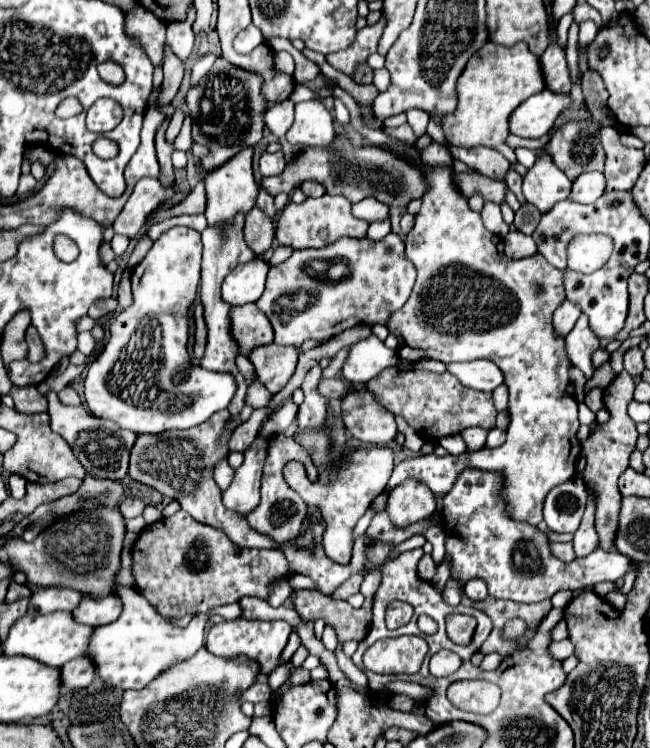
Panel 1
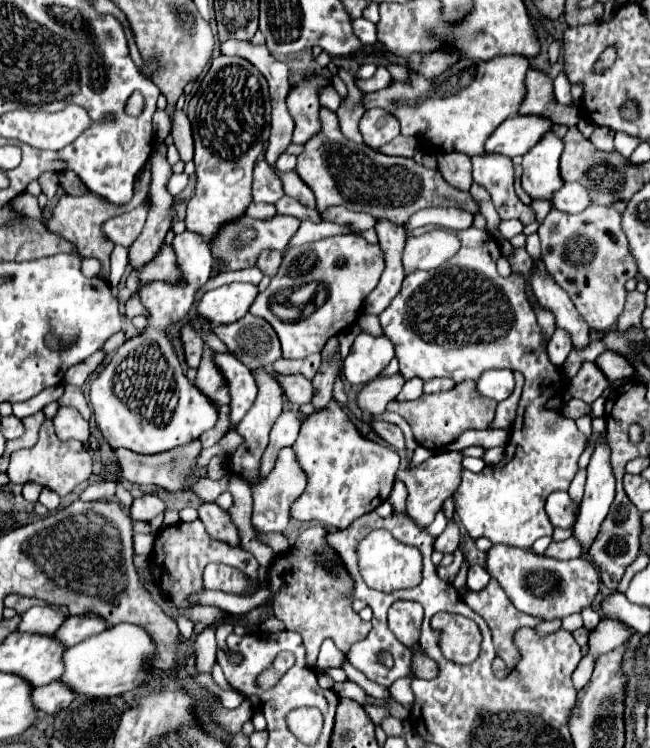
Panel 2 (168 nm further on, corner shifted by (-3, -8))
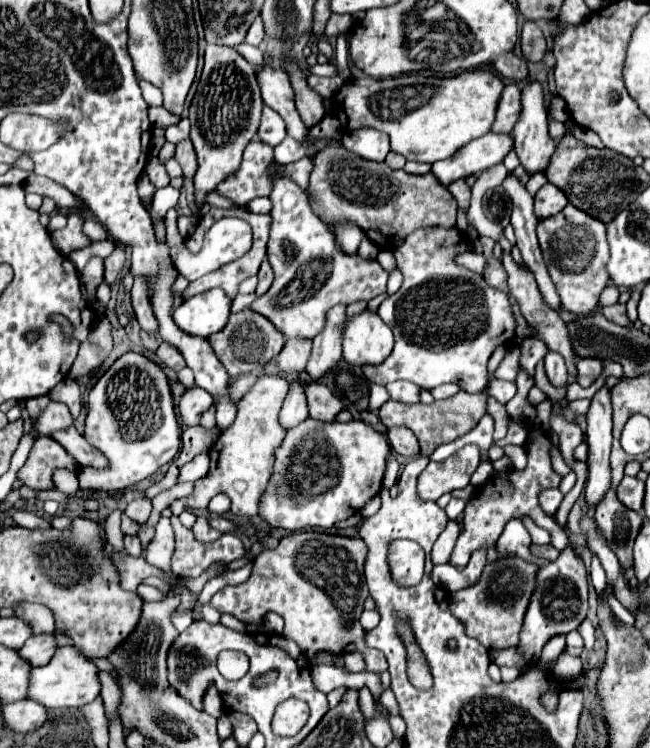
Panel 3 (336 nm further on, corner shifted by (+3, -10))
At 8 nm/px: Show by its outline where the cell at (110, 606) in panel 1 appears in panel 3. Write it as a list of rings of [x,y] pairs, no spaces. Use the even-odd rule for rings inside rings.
[[[38,634],[38,636],[28,638],[28,642],[18,652],[32,666],[44,666],[46,662],[50,662],[56,648],[58,648],[58,640],[52,634]]]

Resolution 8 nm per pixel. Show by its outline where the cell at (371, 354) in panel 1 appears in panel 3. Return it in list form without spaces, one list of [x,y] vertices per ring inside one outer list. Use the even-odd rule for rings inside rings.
[[[364,310],[348,320],[342,348],[350,368],[380,366],[390,356],[392,346],[392,330],[376,314]]]

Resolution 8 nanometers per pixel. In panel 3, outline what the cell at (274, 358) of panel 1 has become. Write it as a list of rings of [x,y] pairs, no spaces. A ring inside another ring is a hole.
[[[310,382],[304,390],[308,400],[310,418],[322,420],[322,422],[334,422],[334,416],[344,410],[344,402],[332,394],[330,388],[326,388],[320,382]]]

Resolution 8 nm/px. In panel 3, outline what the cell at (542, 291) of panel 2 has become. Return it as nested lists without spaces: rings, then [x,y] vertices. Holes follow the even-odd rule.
[[[508,176],[502,182],[502,186],[504,186],[504,190],[510,194],[510,198],[514,202],[510,224],[514,226],[516,246],[520,248],[522,260],[524,260],[526,268],[534,274],[534,278],[538,282],[538,290],[542,292],[544,302],[552,310],[558,312],[562,308],[560,298],[558,298],[558,292],[556,292],[556,288],[554,288],[554,284],[552,284],[552,280],[548,276],[548,270],[546,270],[546,264],[544,264],[544,258],[542,258],[542,252],[540,252],[540,246],[538,246],[538,240],[536,240],[538,218],[534,214],[534,200],[530,198],[526,188],[514,176]]]

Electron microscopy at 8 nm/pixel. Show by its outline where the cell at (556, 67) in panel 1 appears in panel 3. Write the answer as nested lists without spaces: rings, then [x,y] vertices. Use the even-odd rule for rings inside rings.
[[[514,82],[508,84],[502,92],[502,98],[498,102],[498,114],[496,114],[496,120],[494,120],[494,126],[492,126],[492,132],[512,132],[516,120],[520,118],[520,112],[522,112],[522,90],[520,86],[516,86]]]

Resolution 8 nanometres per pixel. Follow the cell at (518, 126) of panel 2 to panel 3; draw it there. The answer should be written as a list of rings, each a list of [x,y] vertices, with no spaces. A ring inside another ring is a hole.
[[[490,132],[466,144],[462,150],[458,150],[458,154],[434,162],[432,172],[440,182],[448,186],[458,178],[466,178],[470,174],[482,174],[486,168],[500,164],[510,150],[514,150],[514,138],[510,134]]]

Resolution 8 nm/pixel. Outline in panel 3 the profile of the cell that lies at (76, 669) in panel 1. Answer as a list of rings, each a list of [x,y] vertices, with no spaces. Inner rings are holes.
[[[22,698],[4,706],[4,718],[10,730],[32,732],[40,728],[48,718],[48,708],[36,700]]]

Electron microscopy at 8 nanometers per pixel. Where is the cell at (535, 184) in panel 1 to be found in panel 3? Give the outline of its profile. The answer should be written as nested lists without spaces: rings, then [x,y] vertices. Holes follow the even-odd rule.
[[[532,82],[522,90],[522,114],[514,130],[514,150],[528,176],[546,172],[556,150],[556,140],[548,132],[546,108],[540,84]]]

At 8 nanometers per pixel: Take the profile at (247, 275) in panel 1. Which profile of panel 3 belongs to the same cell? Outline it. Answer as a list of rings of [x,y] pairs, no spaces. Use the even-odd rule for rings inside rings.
[[[220,288],[196,294],[184,300],[172,314],[174,322],[188,334],[208,338],[214,332],[220,332],[230,316],[230,296]]]

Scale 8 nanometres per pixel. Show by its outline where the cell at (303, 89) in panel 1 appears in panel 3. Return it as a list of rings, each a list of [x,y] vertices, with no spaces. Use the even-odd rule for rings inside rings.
[[[362,126],[358,130],[350,130],[342,136],[342,144],[350,150],[356,152],[362,158],[370,158],[374,162],[380,162],[386,158],[386,154],[390,152],[390,138],[380,132],[374,130],[370,126]]]

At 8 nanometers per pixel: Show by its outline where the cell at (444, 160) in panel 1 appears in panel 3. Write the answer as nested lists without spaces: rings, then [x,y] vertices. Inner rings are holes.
[[[460,178],[456,182],[450,182],[448,190],[456,198],[456,202],[458,202],[460,208],[468,208],[468,204],[470,204],[470,186],[466,184],[466,180]]]

